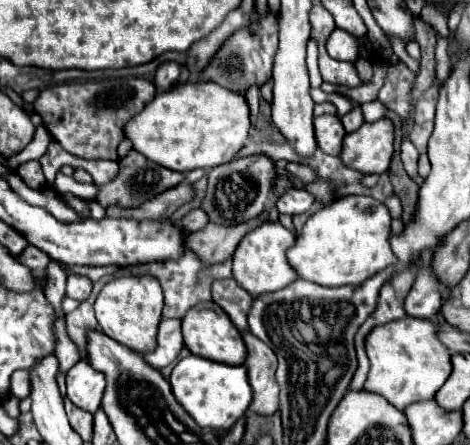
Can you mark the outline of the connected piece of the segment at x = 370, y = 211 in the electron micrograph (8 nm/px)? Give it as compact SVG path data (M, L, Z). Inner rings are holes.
M372 196L338 198L308 218L296 244L288 250L288 262L300 278L320 286L362 286L366 278L398 262L390 250L390 222L386 204Z

